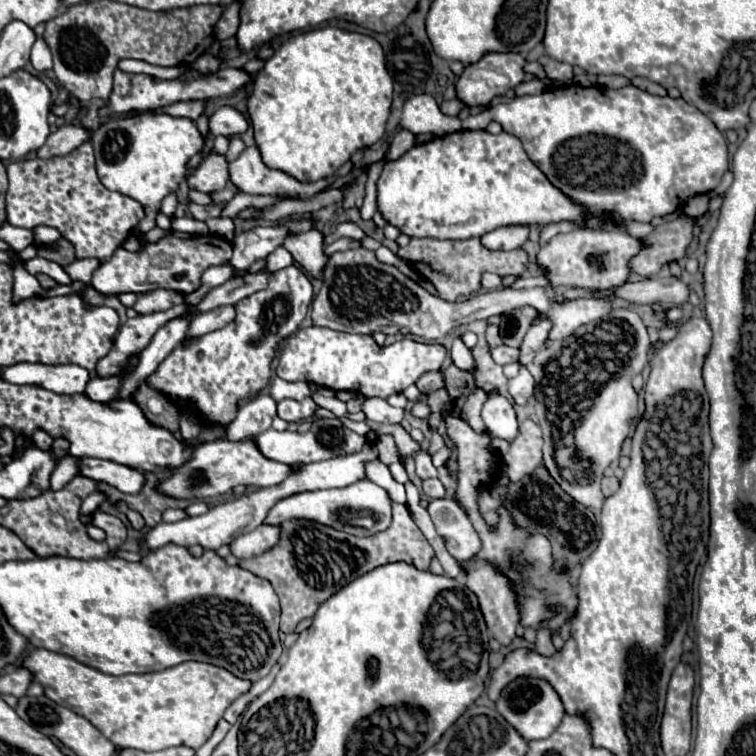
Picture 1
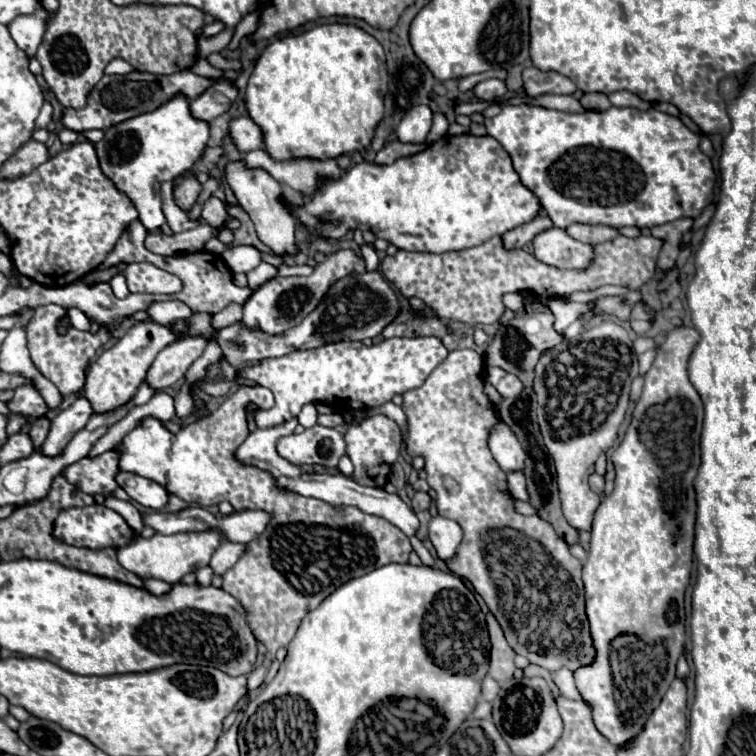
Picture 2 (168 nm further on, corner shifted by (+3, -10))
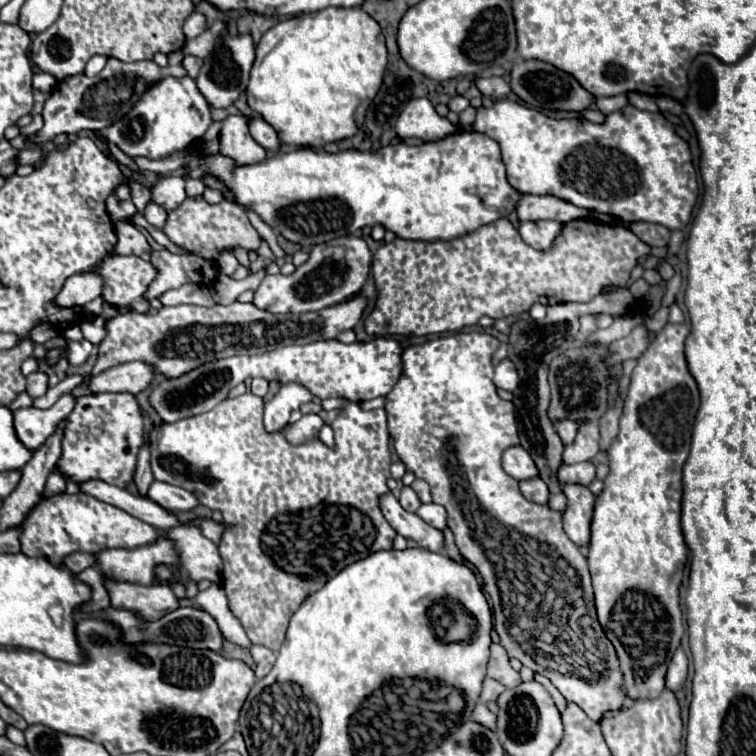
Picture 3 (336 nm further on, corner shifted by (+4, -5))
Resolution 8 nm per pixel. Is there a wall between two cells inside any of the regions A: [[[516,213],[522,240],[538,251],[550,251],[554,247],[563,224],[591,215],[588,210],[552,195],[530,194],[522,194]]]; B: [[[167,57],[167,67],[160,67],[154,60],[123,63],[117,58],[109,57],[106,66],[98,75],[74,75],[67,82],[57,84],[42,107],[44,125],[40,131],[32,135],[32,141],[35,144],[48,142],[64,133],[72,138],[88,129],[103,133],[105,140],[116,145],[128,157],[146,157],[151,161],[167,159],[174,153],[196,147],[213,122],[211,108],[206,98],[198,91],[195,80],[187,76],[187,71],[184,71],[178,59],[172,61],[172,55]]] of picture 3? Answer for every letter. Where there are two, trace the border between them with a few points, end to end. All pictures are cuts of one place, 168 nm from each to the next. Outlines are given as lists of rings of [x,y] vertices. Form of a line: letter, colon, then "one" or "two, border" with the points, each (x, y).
A: two, border (520, 222), (555, 219), (562, 224)
B: two, border (186, 76), (169, 76), (152, 86), (129, 111), (110, 124), (103, 133)

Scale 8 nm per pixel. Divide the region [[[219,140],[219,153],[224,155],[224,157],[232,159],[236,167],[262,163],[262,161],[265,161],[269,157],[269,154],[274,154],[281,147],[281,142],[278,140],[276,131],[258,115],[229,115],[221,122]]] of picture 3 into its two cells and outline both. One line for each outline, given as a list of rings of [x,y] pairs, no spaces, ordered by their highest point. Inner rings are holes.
[[[229,115],[221,122],[220,154],[234,161],[234,166],[256,165],[269,157],[250,135],[248,120],[251,116]]]
[[[252,115],[247,124],[249,133],[254,141],[264,148],[267,153],[274,154],[281,147],[281,142],[278,140],[276,131],[262,117]]]

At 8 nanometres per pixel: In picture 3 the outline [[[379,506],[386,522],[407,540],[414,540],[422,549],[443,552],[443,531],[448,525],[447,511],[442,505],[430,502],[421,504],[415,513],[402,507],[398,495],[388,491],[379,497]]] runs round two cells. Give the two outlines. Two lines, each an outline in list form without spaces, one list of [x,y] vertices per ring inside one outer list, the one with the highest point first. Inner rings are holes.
[[[388,491],[382,494],[379,497],[379,506],[386,522],[396,531],[396,534],[402,535],[407,540],[414,540],[422,549],[443,552],[445,548],[443,531],[431,527],[416,513],[406,511],[396,493]]]
[[[437,503],[421,504],[421,507],[415,513],[428,525],[440,531],[444,531],[448,525],[447,511],[442,505],[437,505]]]

